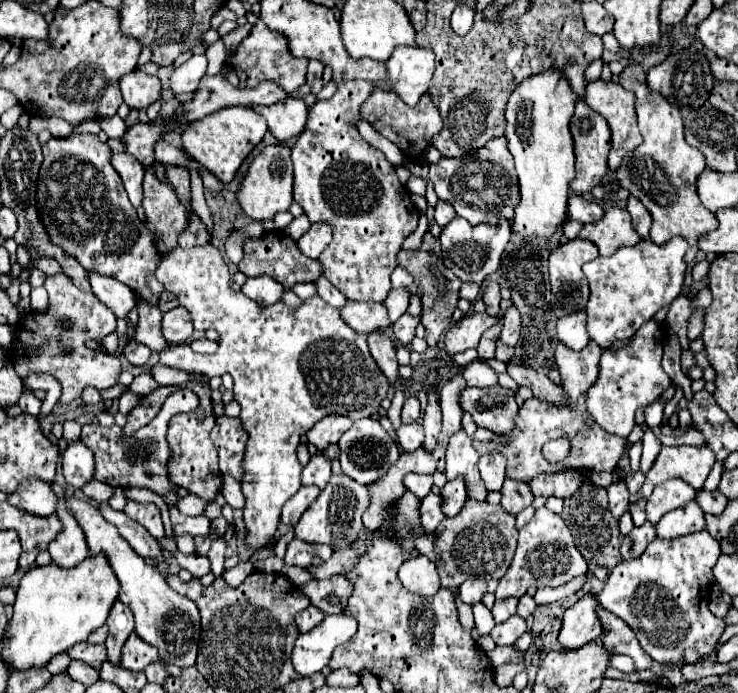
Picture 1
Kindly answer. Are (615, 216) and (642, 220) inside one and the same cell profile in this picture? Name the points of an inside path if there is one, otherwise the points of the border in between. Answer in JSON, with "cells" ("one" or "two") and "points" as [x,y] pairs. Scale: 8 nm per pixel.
{"cells":"two","points":[[623,204],[626,206],[628,213],[632,216],[633,226],[636,227],[637,234],[640,234],[641,238],[644,239]]}

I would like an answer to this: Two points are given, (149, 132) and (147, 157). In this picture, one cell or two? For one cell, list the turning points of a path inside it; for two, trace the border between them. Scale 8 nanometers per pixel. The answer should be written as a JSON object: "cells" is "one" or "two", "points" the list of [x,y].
{"cells":"one","points":[[149,145]]}

